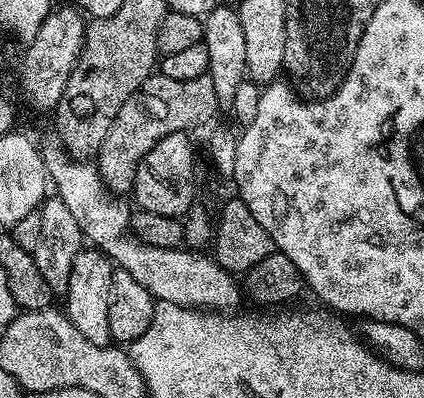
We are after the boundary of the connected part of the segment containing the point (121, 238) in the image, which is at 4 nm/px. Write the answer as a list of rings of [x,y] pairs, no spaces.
[[[55,141],[48,147],[44,146],[42,153],[50,182],[59,199],[73,213],[74,220],[83,232],[84,240],[92,248],[102,251],[116,268],[127,270],[133,279],[143,285],[160,303],[206,309],[212,313],[234,312],[239,297],[241,299],[241,287],[238,282],[235,284],[236,276],[232,272],[219,266],[207,253],[179,247],[147,246],[131,232],[132,208],[127,208],[122,198],[112,195],[107,190],[103,178],[99,176],[98,166],[72,159]]]

